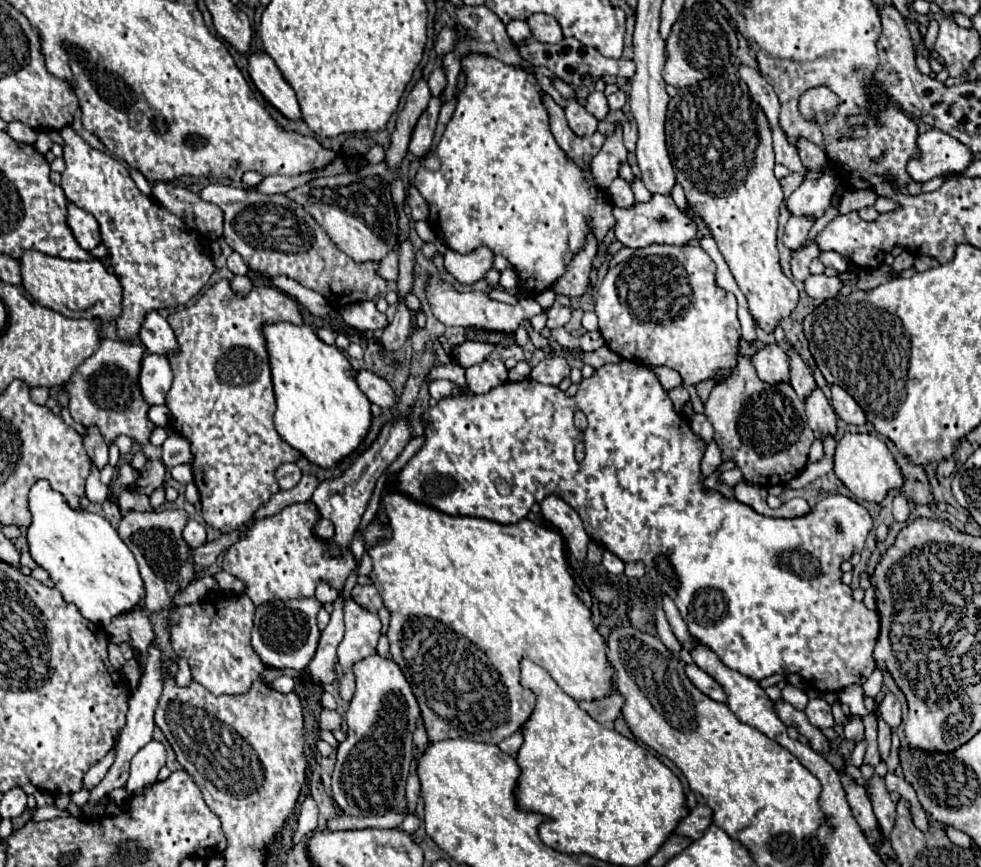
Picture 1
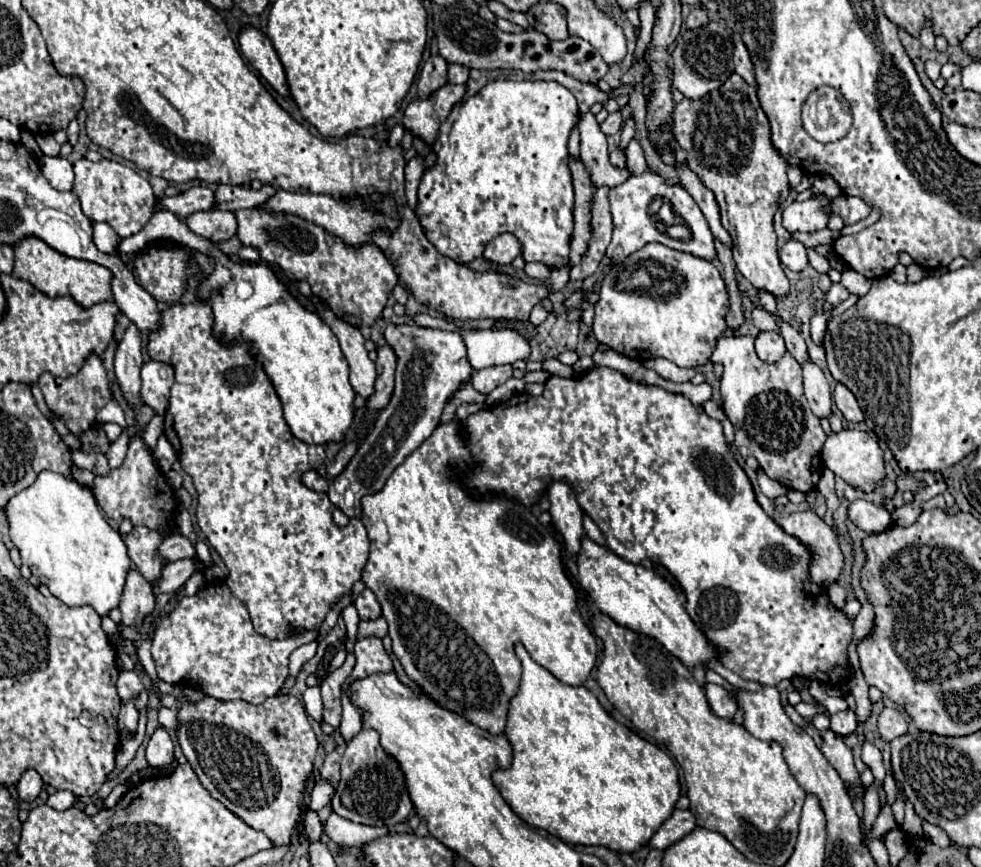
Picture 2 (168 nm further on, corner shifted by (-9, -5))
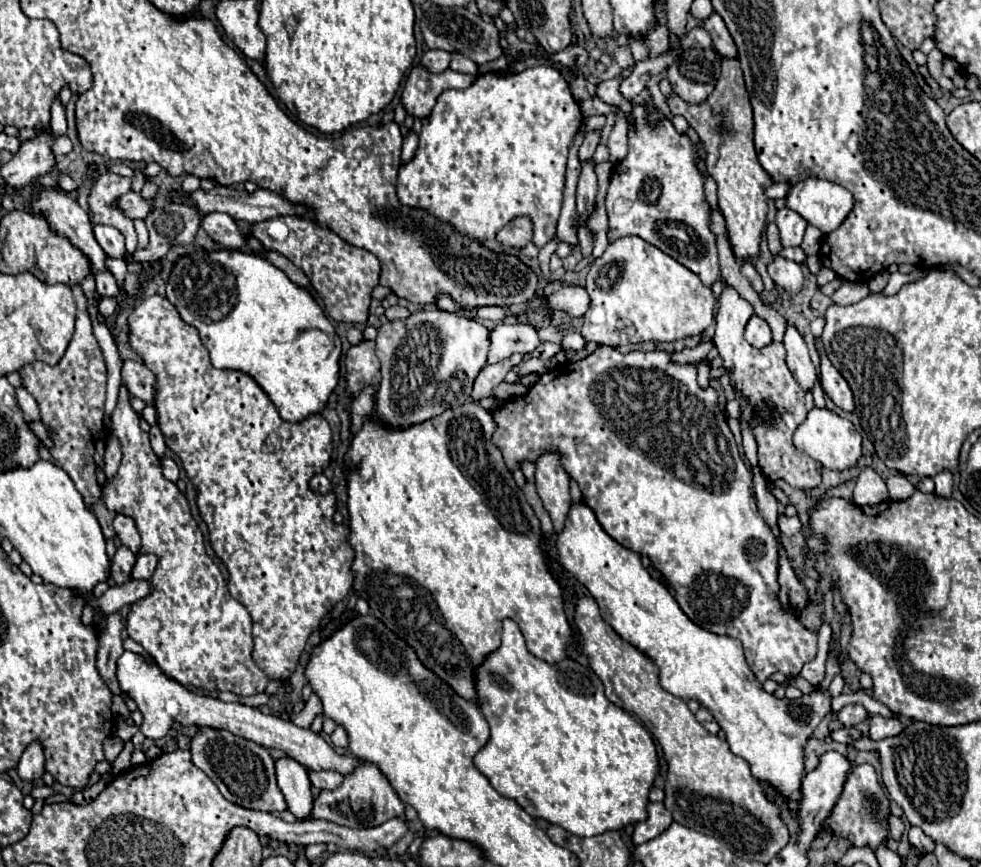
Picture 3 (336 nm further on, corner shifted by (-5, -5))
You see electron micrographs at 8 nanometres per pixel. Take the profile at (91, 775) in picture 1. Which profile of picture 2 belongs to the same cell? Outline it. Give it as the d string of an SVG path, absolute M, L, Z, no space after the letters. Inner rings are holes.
M122 700L118 726L120 726L120 732L136 732L136 728L138 728L138 710L134 708L134 700Z

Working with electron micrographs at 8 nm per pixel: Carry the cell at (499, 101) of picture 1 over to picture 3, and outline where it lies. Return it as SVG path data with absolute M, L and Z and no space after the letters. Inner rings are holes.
M536 66L536 68L516 72L516 74L500 74L500 72L480 74L470 88L466 88L466 90L446 90L438 98L432 114L424 120L424 126L422 126L422 132L420 132L420 144L418 144L414 160L408 162L406 166L400 166L400 172L398 172L398 198L402 200L402 204L406 204L410 208L426 210L434 218L452 224L456 232L468 236L470 240L474 240L478 244L484 244L486 240L494 240L496 232L500 228L504 228L508 222L512 222L514 218L520 218L520 216L530 218L532 220L532 230L534 230L532 242L536 244L536 248L542 248L556 236L556 222L558 222L560 208L562 208L562 190L564 190L564 178L566 178L568 148L570 148L574 136L578 134L578 128L580 128L582 120L584 118L582 118L580 106L576 104L572 92L568 88L568 82L552 66Z

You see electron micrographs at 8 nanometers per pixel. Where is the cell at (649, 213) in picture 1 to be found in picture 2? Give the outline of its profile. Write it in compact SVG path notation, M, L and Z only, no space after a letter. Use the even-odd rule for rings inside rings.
M646 168L640 176L630 176L624 184L610 190L610 212L614 218L614 234L606 256L612 262L624 262L628 254L640 250L648 242L660 242L704 260L716 258L714 236L694 198L682 186L668 184L652 168Z

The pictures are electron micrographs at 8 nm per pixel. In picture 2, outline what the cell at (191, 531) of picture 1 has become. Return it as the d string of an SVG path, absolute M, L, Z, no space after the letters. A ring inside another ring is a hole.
M170 534L170 536L166 536L162 540L158 552L164 558L164 562L176 562L176 560L182 560L182 558L196 556L194 546L182 534Z

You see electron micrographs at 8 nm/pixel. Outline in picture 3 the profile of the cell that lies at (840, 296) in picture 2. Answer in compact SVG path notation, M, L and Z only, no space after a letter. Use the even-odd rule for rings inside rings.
M844 282L834 294L832 294L832 302L834 304L854 304L862 298L866 298L870 294L870 288L862 282Z

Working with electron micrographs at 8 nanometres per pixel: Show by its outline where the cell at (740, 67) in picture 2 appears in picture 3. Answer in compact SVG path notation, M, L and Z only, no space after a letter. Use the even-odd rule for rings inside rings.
M714 12L714 14L706 20L704 28L710 32L712 44L714 44L714 48L718 50L718 54L720 54L722 58L738 58L736 44L734 44L734 40L732 40L732 36L730 36L724 20L720 18L720 14Z

